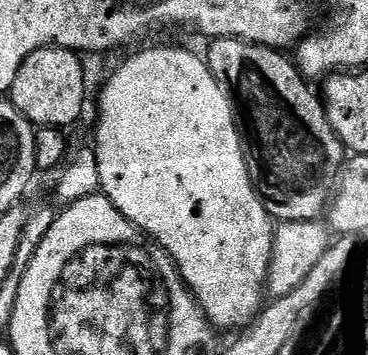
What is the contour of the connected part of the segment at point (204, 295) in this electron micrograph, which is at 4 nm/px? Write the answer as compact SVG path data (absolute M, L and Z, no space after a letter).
M146 48L135 56L130 56L110 77L102 88L102 97L98 100L98 133L94 136L92 147L96 158L99 160L99 182L101 195L106 196L132 222L136 227L149 236L159 248L174 259L174 265L178 273L182 275L182 281L190 289L190 293L198 299L198 305L208 317L215 329L236 328L242 330L247 327L262 311L264 299L267 295L266 279L270 269L272 258L272 246L274 245L275 221L266 212L262 205L262 199L250 181L250 171L246 165L246 156L242 153L242 137L238 135L236 113L230 105L230 99L222 85L216 82L216 78L210 72L205 59L194 52L185 52L182 48Z

